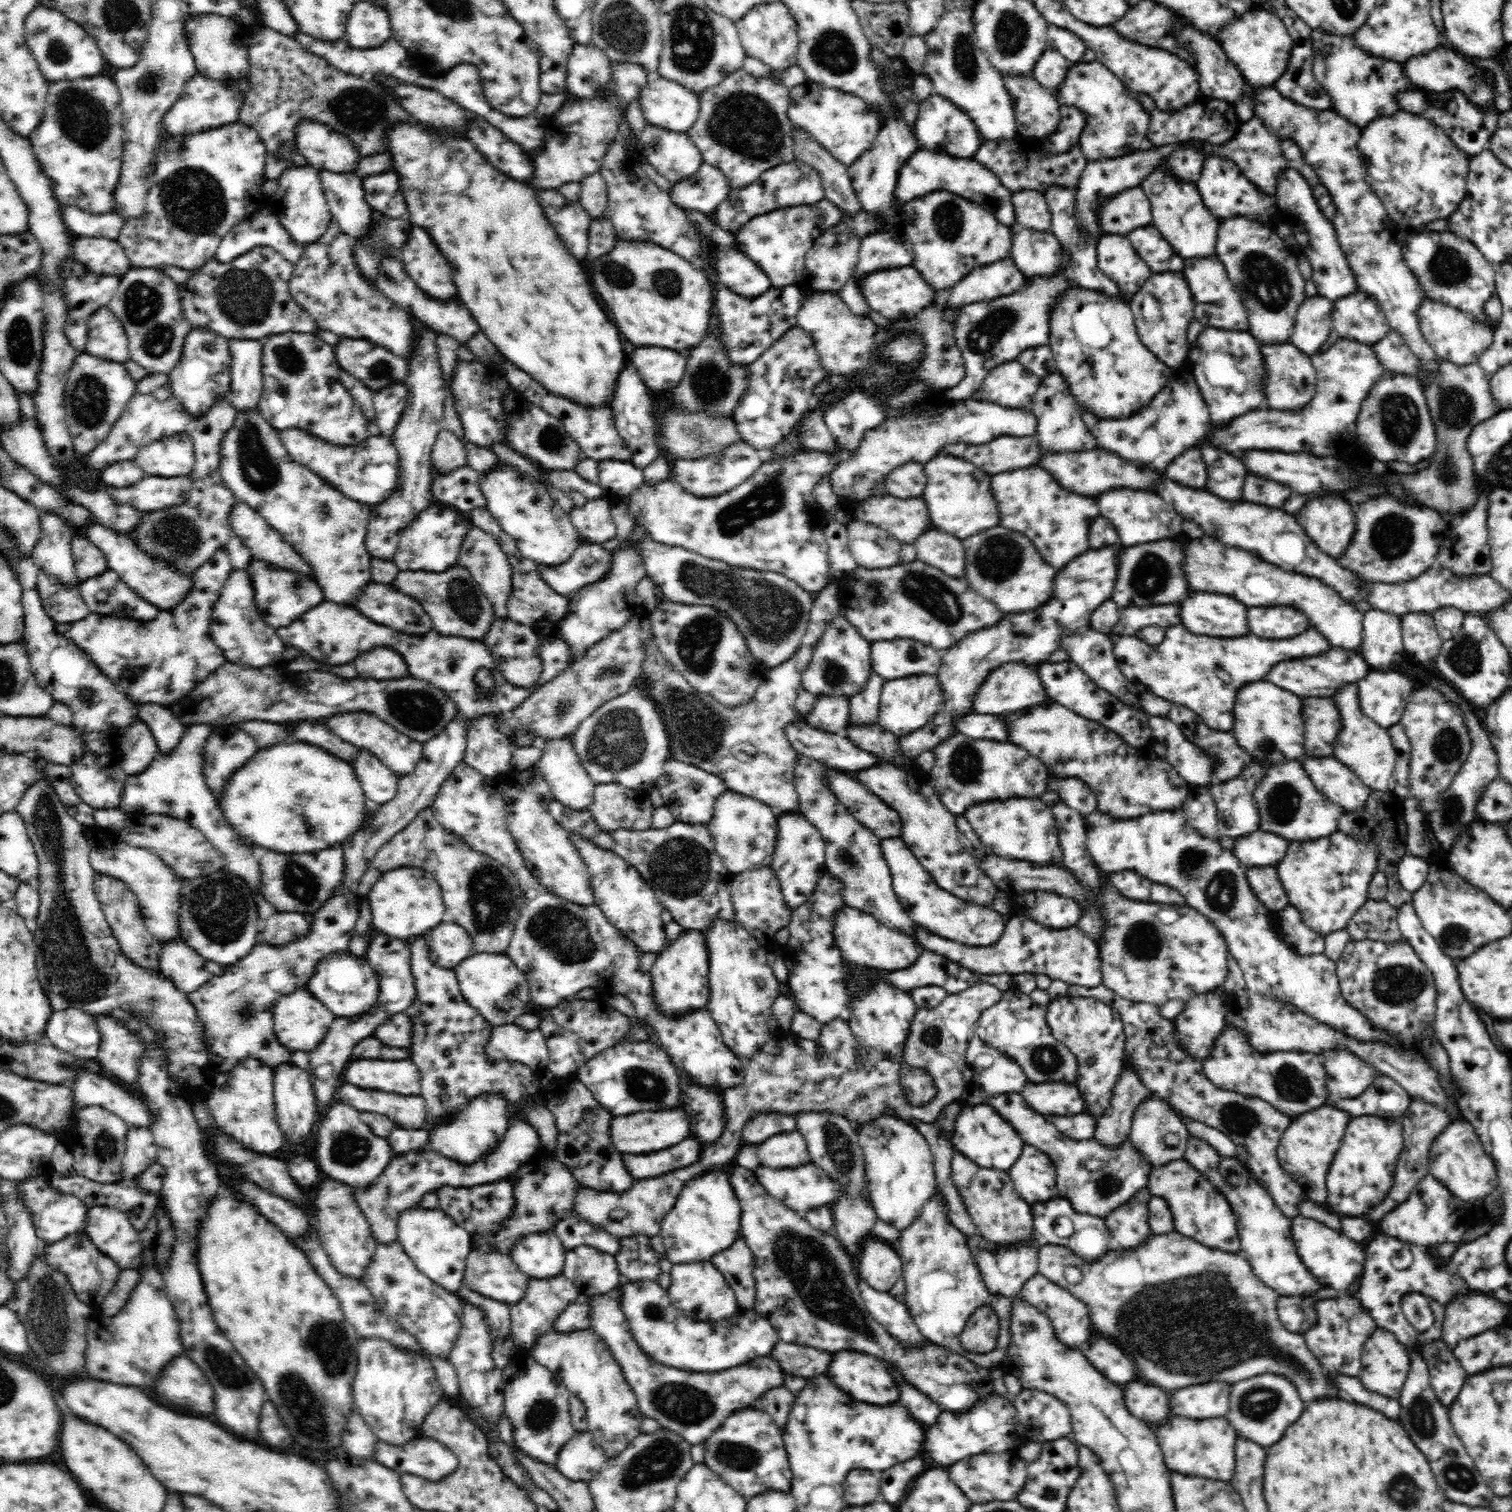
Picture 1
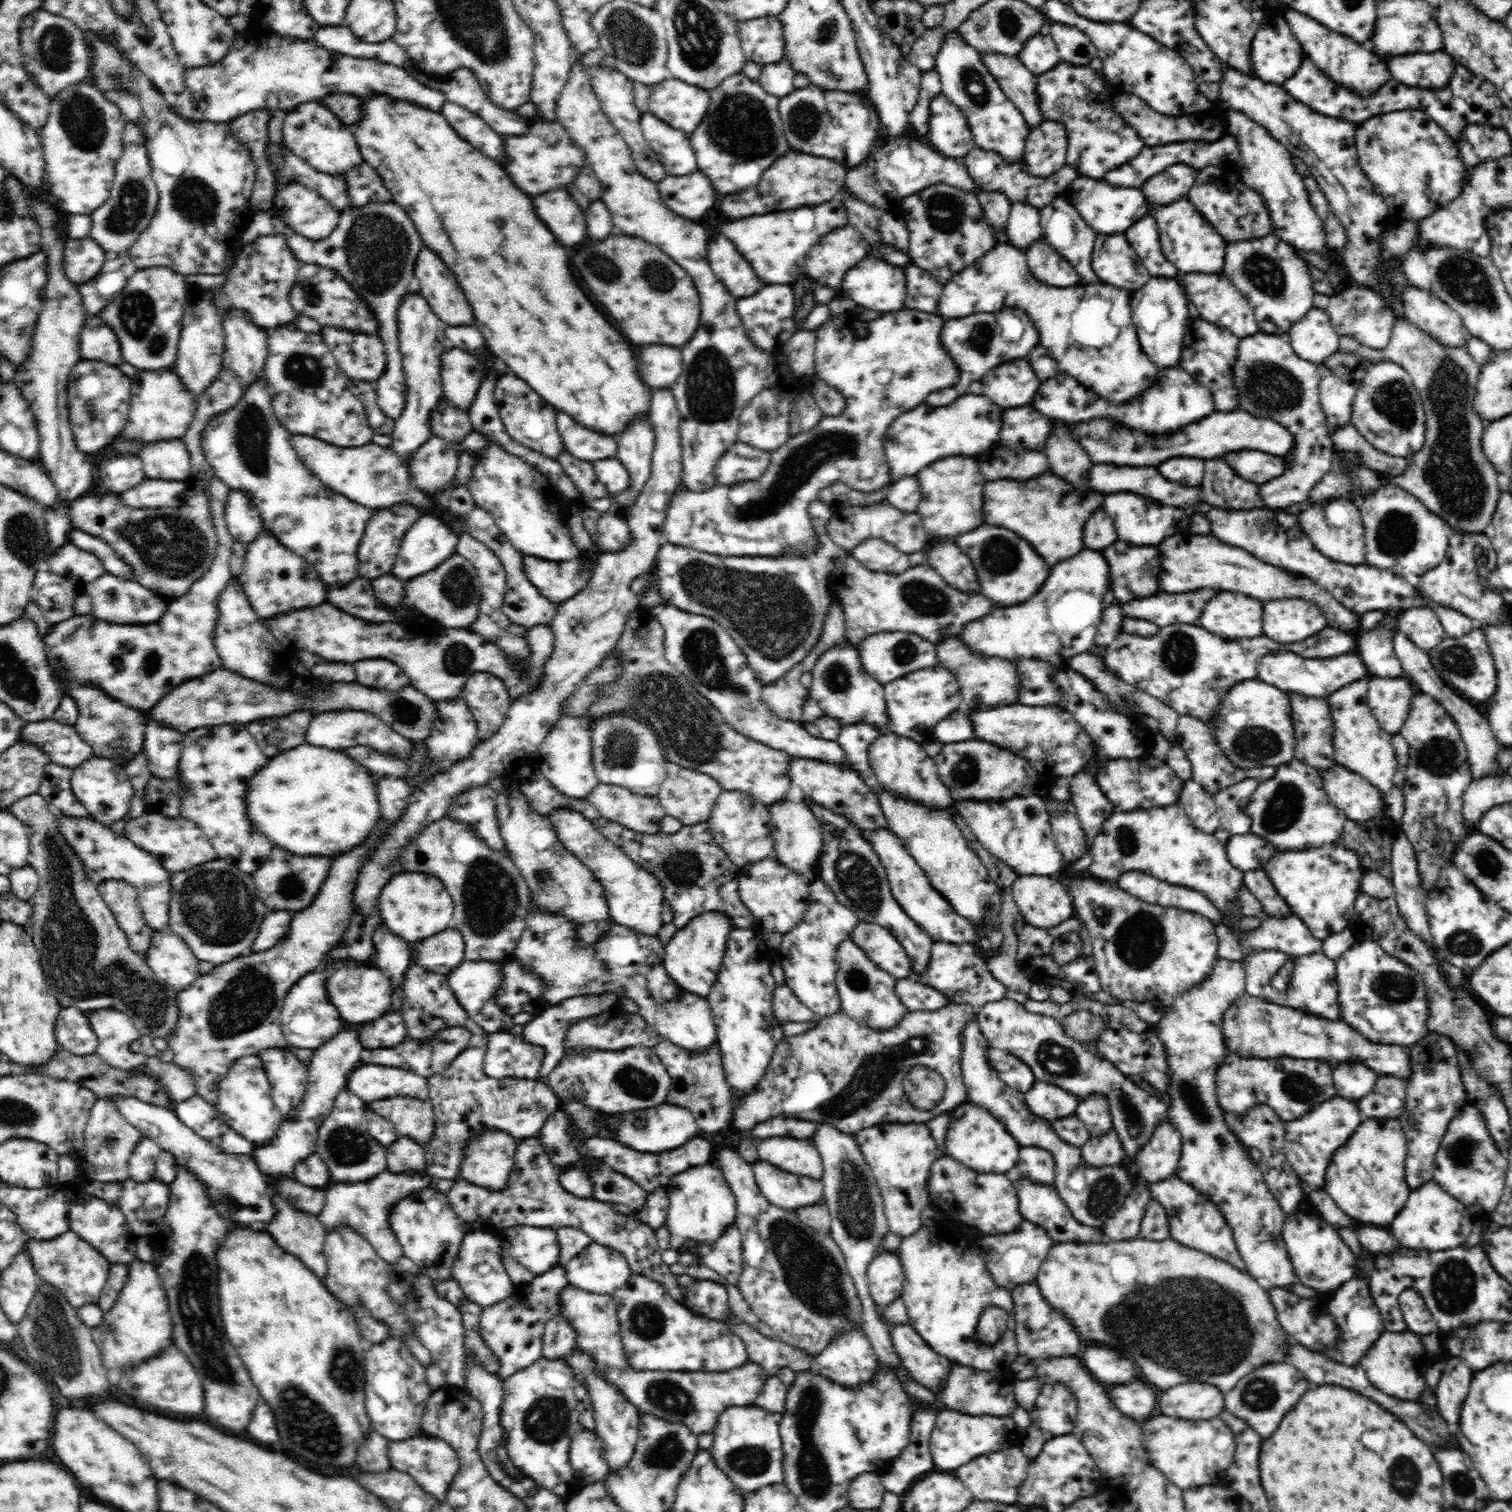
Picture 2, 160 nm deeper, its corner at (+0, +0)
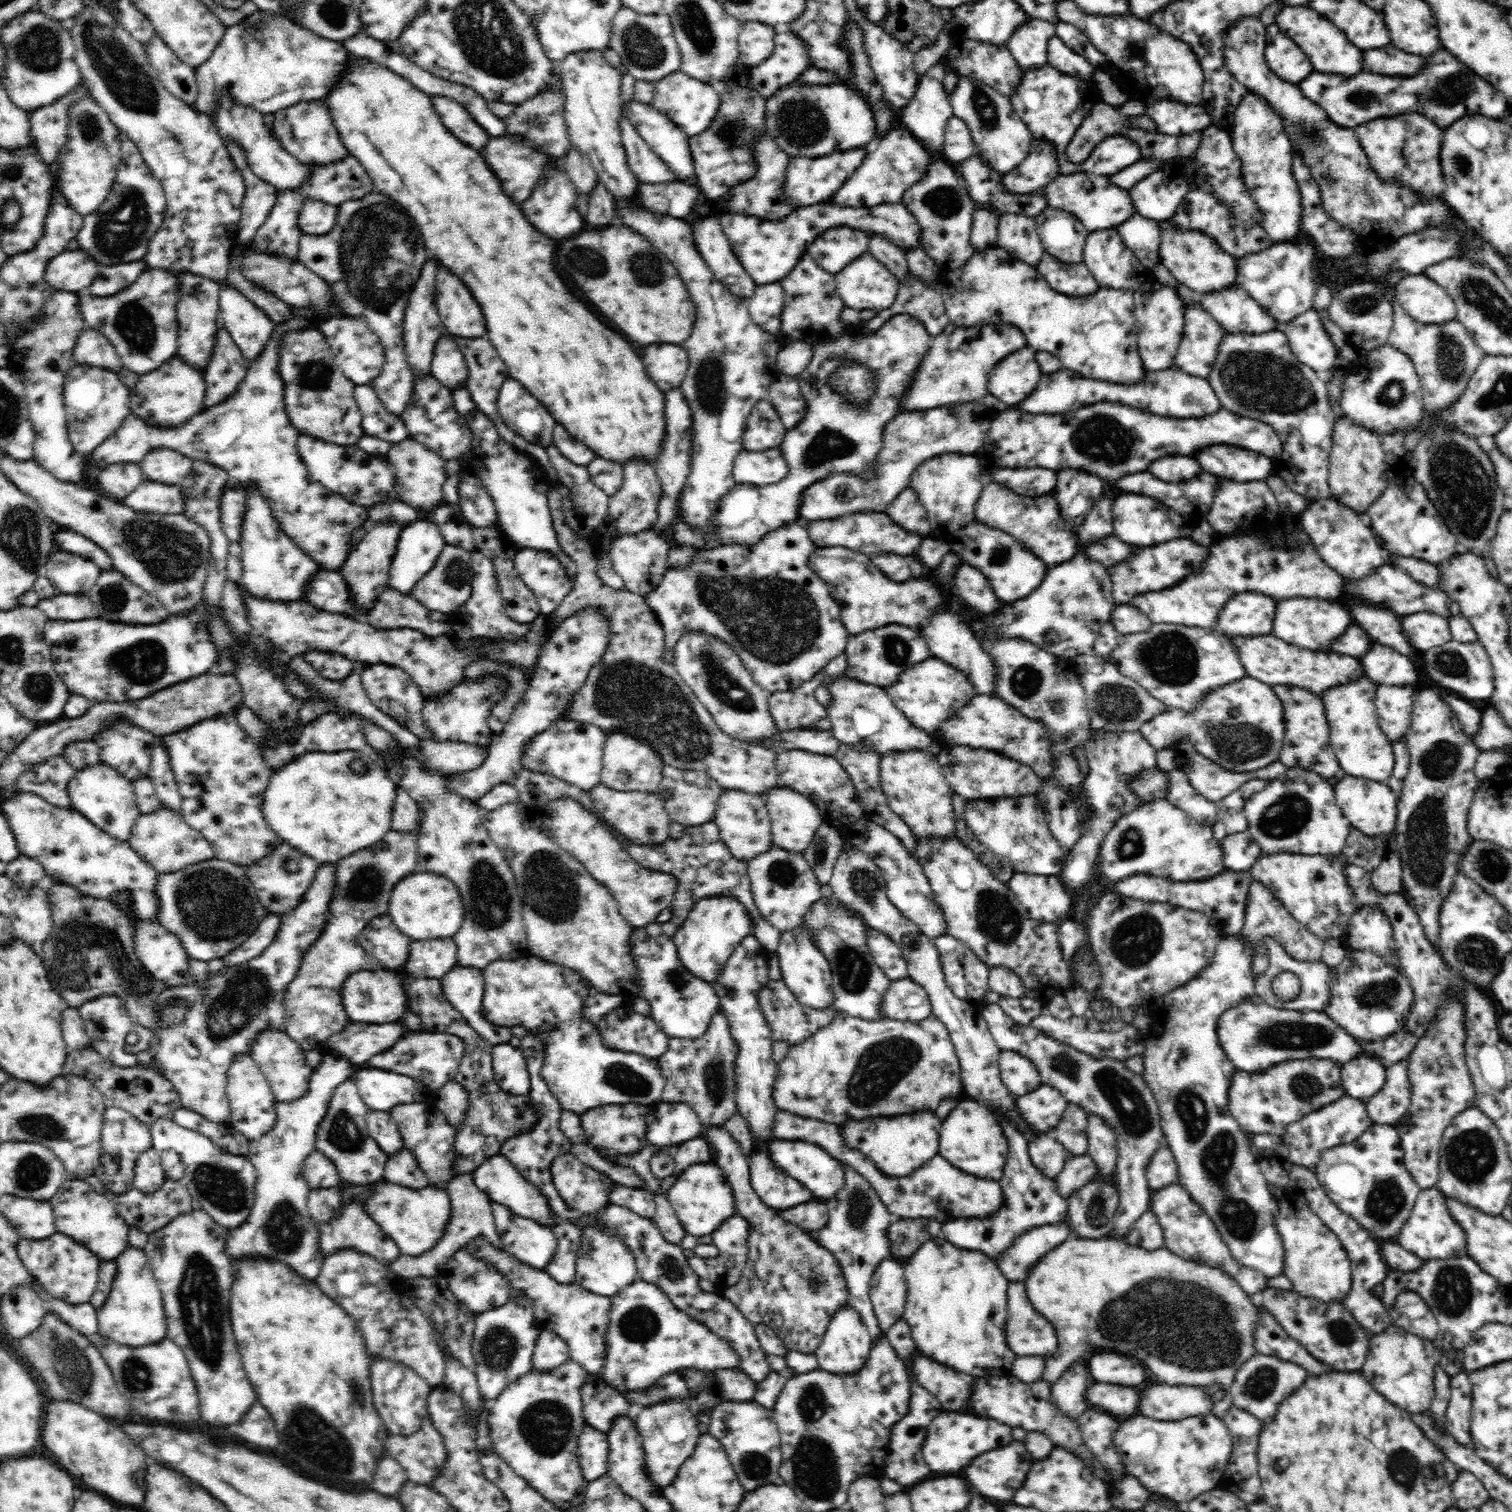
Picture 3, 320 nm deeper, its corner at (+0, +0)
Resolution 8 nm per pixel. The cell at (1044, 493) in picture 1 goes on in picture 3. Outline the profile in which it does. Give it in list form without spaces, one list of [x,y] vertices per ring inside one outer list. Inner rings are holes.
[[[995,482],[987,483],[984,486],[975,508],[977,521],[1011,534],[1040,560],[1044,560],[1044,564],[1048,566],[1068,562],[1078,552],[1076,534],[1060,516],[1054,492],[1030,498],[1019,495],[1005,485]]]

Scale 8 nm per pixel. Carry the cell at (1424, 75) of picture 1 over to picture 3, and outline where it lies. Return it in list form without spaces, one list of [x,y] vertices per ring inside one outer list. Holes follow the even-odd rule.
[[[1394,45],[1371,49],[1364,52],[1362,65],[1364,70],[1390,76],[1412,76],[1418,74],[1424,66],[1421,55],[1408,54]]]

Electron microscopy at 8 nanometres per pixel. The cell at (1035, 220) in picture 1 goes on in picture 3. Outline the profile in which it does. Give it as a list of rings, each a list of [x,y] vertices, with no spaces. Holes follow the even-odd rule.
[[[1001,214],[996,239],[998,248],[1033,267],[1045,253],[1034,219],[1023,214]]]

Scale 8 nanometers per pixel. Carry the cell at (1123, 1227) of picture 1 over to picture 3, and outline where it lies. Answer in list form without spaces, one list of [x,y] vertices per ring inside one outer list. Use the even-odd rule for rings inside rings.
[[[990,1004],[982,1006],[981,1015],[987,1022],[989,1031],[996,1041],[1000,1050],[1010,1050],[1028,1058],[1039,1071],[1042,1085],[1050,1085],[1059,1090],[1068,1103],[1074,1103],[1081,1106],[1089,1115],[1096,1115],[1103,1118],[1104,1122],[1112,1128],[1116,1135],[1117,1142],[1117,1165],[1114,1178],[1114,1184],[1119,1194],[1119,1206],[1115,1214],[1114,1230],[1115,1234],[1126,1235],[1132,1228],[1134,1222],[1150,1209],[1152,1195],[1147,1181],[1147,1166],[1155,1155],[1156,1150],[1162,1142],[1166,1141],[1163,1128],[1161,1127],[1161,1118],[1159,1108],[1152,1094],[1152,1091],[1146,1085],[1142,1074],[1136,1074],[1130,1071],[1124,1061],[1112,1058],[1101,1057],[1100,1059],[1084,1054],[1075,1048],[1043,1035],[1038,1029],[1017,1025],[1012,1018],[1000,1008],[1000,1005]]]

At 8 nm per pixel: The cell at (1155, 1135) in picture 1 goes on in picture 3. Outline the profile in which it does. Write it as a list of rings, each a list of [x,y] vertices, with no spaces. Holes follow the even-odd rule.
[[[1162,1142],[1147,1166],[1147,1181],[1152,1192],[1177,1184],[1179,1180],[1176,1161],[1167,1143]]]

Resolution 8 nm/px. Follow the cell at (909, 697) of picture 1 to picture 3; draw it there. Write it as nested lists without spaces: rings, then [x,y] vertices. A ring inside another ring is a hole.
[[[933,655],[924,658],[922,662],[912,664],[886,689],[896,708],[906,715],[913,726],[932,734],[951,718],[952,714],[956,714],[958,708],[966,706],[968,701],[977,695],[975,686],[966,673]]]

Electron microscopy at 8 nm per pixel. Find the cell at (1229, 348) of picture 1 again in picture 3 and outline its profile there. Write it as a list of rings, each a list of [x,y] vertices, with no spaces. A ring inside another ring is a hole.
[[[1199,302],[1182,303],[1184,336],[1175,354],[1175,366],[1186,374],[1206,379],[1226,331]]]

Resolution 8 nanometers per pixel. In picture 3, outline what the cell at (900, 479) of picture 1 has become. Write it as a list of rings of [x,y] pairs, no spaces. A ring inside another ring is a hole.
[[[906,488],[892,501],[886,510],[887,516],[899,527],[925,538],[931,534],[928,514],[916,493]]]

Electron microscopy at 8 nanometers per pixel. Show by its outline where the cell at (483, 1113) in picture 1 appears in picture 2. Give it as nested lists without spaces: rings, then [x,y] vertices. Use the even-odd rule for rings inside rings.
[[[484,1131],[465,1148],[461,1178],[490,1191],[507,1187],[518,1140],[502,1131]]]

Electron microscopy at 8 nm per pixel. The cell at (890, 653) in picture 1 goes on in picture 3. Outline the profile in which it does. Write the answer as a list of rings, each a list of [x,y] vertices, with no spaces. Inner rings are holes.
[[[891,624],[868,629],[858,634],[850,634],[844,655],[847,662],[844,675],[848,679],[887,688],[898,680],[900,673],[932,654],[917,629]]]

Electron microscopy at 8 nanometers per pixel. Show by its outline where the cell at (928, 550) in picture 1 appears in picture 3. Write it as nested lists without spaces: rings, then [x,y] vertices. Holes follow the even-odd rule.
[[[964,562],[956,571],[954,583],[956,583],[956,593],[960,594],[968,605],[976,608],[982,615],[998,613],[1006,606],[996,596],[984,574]]]

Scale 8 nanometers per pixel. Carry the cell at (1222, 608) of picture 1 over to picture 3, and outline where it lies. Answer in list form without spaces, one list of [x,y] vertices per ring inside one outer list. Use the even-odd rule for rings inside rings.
[[[1240,593],[1224,605],[1217,629],[1229,636],[1260,636],[1273,632],[1277,602],[1262,593]]]

